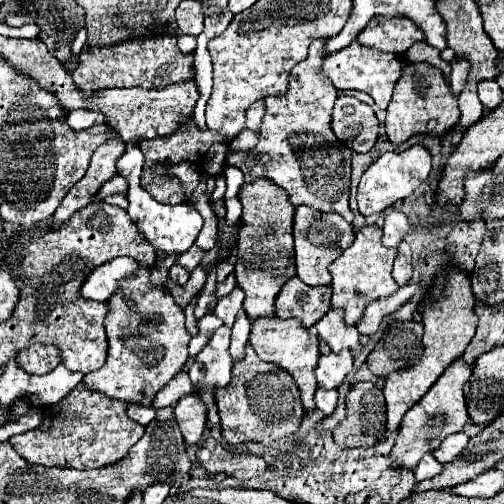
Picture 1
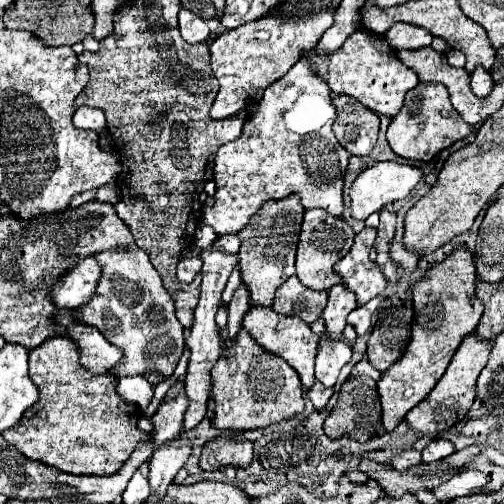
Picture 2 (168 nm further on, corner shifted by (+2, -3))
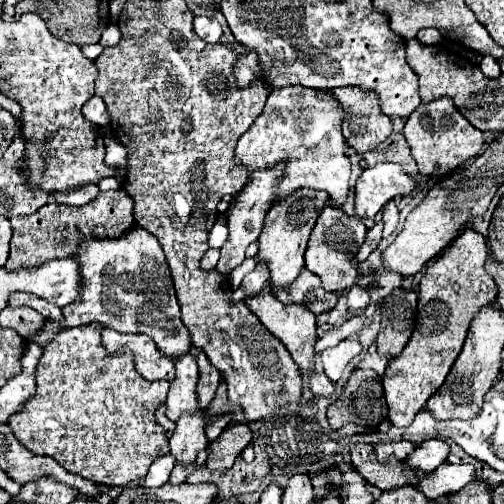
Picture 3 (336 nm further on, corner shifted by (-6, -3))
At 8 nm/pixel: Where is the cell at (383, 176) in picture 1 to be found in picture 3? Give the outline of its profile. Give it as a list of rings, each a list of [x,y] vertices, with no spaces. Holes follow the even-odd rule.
[[[386,162],[366,168],[356,182],[356,216],[374,218],[392,198],[408,196],[414,188],[416,180],[400,164]]]

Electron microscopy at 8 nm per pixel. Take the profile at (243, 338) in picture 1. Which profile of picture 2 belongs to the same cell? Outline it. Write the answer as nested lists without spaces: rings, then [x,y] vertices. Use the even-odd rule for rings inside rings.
[[[240,282],[240,286],[236,288],[232,302],[228,304],[228,334],[230,338],[236,336],[236,332],[242,326],[242,318],[248,312],[250,304],[248,304],[248,288],[244,288],[244,284]]]

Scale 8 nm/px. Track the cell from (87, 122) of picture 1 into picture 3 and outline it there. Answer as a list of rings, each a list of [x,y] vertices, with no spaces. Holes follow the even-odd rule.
[[[92,96],[84,106],[82,106],[82,114],[88,122],[100,126],[100,128],[106,128],[110,124],[110,116],[108,116],[108,110],[106,110],[106,104],[102,98],[98,96]]]

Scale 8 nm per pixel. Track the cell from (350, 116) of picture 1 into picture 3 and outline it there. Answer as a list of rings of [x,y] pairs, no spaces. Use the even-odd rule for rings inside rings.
[[[358,88],[332,90],[344,110],[342,132],[356,152],[374,150],[392,132],[392,120],[380,112],[378,96],[374,92],[360,92]]]

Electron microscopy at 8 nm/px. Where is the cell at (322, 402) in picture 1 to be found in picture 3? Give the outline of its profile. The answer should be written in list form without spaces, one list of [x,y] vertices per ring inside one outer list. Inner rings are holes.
[[[314,374],[310,378],[310,390],[314,396],[330,396],[334,392],[334,384],[324,374]]]

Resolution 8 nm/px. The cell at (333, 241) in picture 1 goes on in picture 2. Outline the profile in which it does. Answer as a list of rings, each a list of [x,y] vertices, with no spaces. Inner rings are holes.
[[[320,208],[306,210],[296,252],[296,276],[304,286],[312,290],[330,290],[334,284],[340,282],[340,276],[336,276],[334,272],[334,264],[344,254],[350,252],[352,244],[354,244],[354,230],[342,218],[336,218]]]

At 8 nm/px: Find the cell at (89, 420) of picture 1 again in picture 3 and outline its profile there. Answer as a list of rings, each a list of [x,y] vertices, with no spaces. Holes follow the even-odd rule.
[[[100,324],[64,328],[54,336],[36,366],[34,398],[28,400],[22,412],[10,416],[8,426],[30,452],[52,456],[68,472],[104,486],[128,486],[134,480],[142,480],[156,458],[168,454],[166,430],[154,420],[154,412],[164,404],[170,384],[166,380],[144,380],[134,370],[130,352],[108,356],[100,344],[100,328]]]

